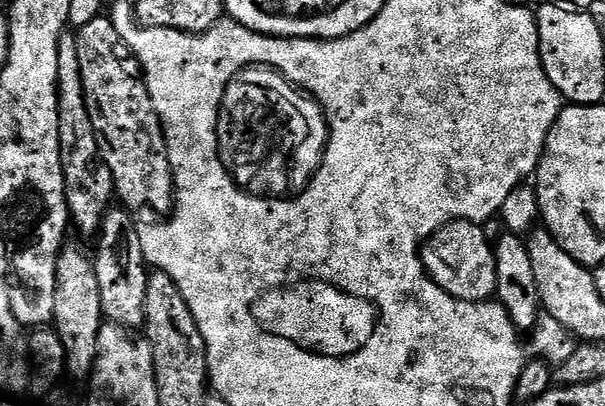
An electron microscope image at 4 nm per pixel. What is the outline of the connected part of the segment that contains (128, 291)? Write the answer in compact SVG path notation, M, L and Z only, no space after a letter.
M113 209L104 218L104 226L98 236L100 249L94 253L94 262L105 320L109 323L121 323L129 329L140 329L145 326L148 317L146 291L150 267L144 258L138 226L127 215L129 212L124 211Z

